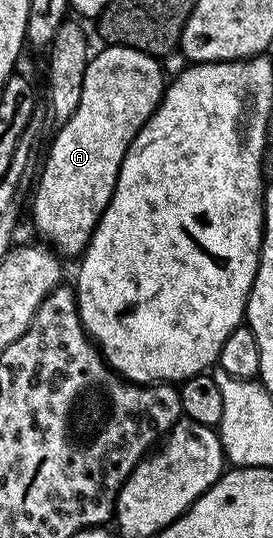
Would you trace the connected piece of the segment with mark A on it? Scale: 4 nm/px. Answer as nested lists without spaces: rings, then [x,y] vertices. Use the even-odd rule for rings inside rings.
[[[104,46],[101,49],[97,56],[95,53],[89,59],[86,78],[82,78],[82,102],[78,102],[78,110],[74,110],[72,117],[59,125],[60,133],[53,138],[52,145],[48,148],[48,157],[45,160],[43,157],[42,167],[30,196],[32,220],[36,223],[37,230],[64,258],[79,257],[87,250],[90,238],[114,194],[128,148],[142,126],[146,126],[146,122],[156,113],[166,87],[164,69],[157,57],[147,56],[133,48]]]

